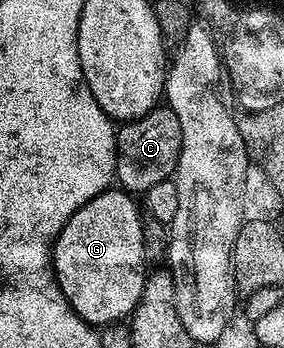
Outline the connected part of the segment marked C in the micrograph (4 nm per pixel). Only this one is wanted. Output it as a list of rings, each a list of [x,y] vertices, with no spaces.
[[[159,104],[136,120],[121,123],[116,130],[114,147],[117,185],[131,195],[145,195],[147,190],[161,181],[173,179],[174,169],[178,167],[182,151],[180,120],[170,106]]]

